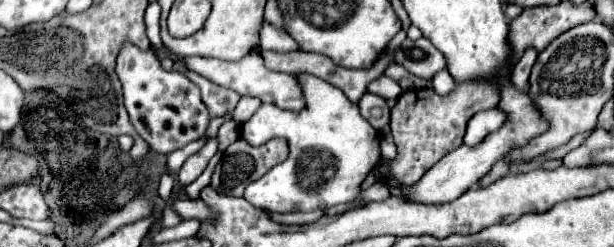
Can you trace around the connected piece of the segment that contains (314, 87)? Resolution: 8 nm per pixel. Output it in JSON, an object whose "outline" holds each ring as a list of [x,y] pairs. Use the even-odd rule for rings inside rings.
{"outline":[[[295,74],[305,84],[307,108],[301,112],[261,104],[253,118],[241,126],[241,138],[261,146],[271,138],[287,138],[289,158],[245,188],[245,200],[269,212],[311,212],[353,202],[361,182],[381,158],[379,134],[359,114],[359,106],[325,80]]]}

